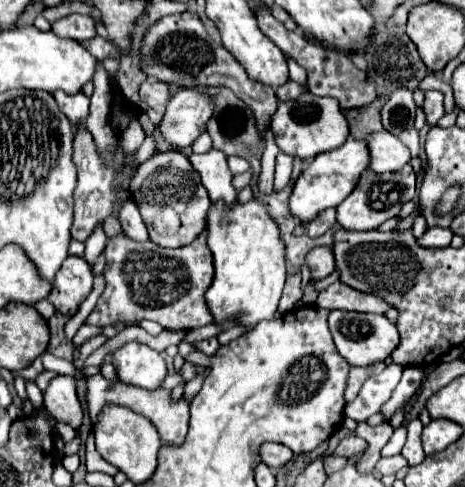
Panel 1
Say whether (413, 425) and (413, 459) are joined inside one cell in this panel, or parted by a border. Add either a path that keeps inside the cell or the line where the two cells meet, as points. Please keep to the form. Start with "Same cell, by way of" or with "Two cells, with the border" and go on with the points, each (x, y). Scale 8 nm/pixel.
Same cell, by way of (416, 457)

